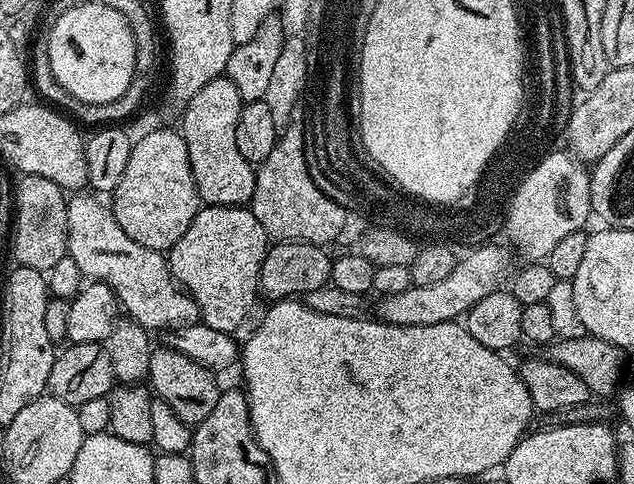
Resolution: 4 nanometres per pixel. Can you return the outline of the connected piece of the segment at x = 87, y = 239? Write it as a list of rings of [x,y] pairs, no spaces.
[[[87,193],[72,194],[67,201],[67,254],[73,257],[73,261],[77,261],[77,269],[81,269],[83,276],[91,281],[108,283],[115,290],[120,308],[151,333],[166,333],[176,327],[200,322],[199,307],[193,297],[175,282],[164,252],[137,245],[137,241],[133,241],[133,237],[129,237],[129,233],[117,225],[117,217],[108,204],[106,207],[101,200],[94,199],[99,198],[94,194],[83,194]]]

